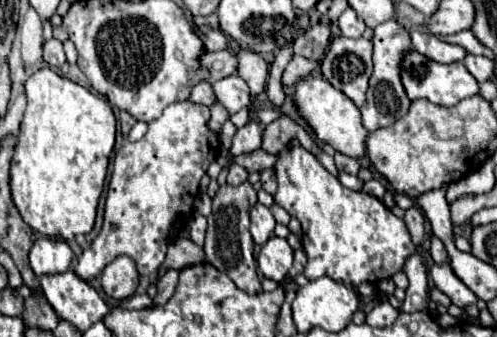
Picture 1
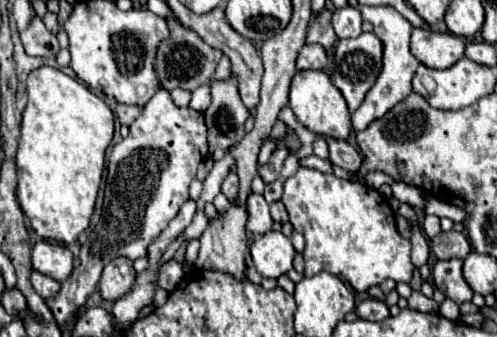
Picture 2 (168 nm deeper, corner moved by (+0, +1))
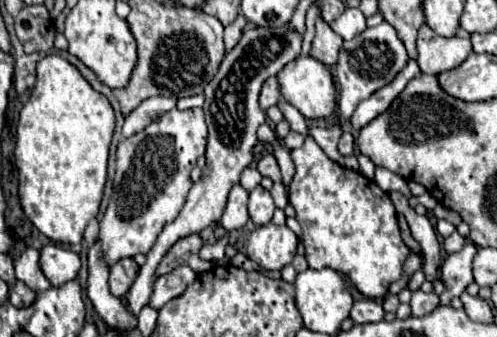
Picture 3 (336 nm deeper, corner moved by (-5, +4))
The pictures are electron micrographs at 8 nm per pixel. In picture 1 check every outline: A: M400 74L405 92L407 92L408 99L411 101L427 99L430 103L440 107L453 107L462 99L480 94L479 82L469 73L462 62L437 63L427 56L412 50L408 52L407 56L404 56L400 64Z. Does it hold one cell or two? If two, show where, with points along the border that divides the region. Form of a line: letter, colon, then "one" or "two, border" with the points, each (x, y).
A: one

